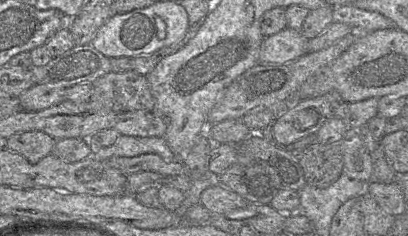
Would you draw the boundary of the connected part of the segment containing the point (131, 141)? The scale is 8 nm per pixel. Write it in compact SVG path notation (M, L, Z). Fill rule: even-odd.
M121 135L114 145L100 148L92 156L97 160L109 160L113 157L134 157L145 153L158 154L167 162L176 160L174 152L164 137L127 135Z

